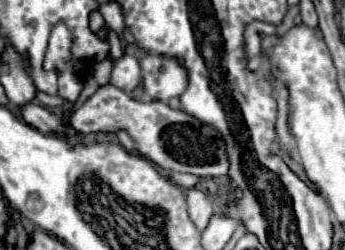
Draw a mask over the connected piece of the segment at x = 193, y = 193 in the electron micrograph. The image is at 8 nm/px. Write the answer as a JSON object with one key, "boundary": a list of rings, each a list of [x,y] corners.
{"boundary":[[[191,188],[187,194],[187,212],[189,212],[189,218],[195,222],[197,230],[203,232],[207,228],[207,222],[211,220],[213,204],[205,192]]]}

